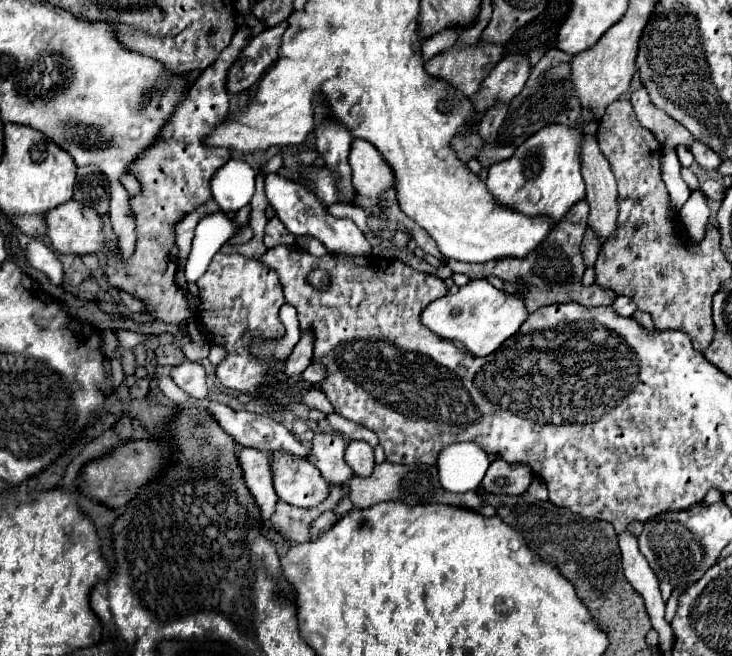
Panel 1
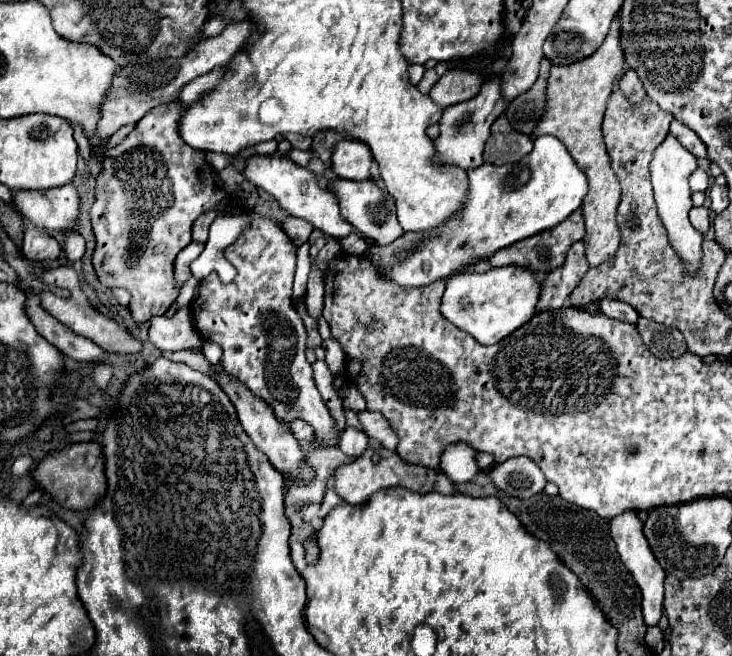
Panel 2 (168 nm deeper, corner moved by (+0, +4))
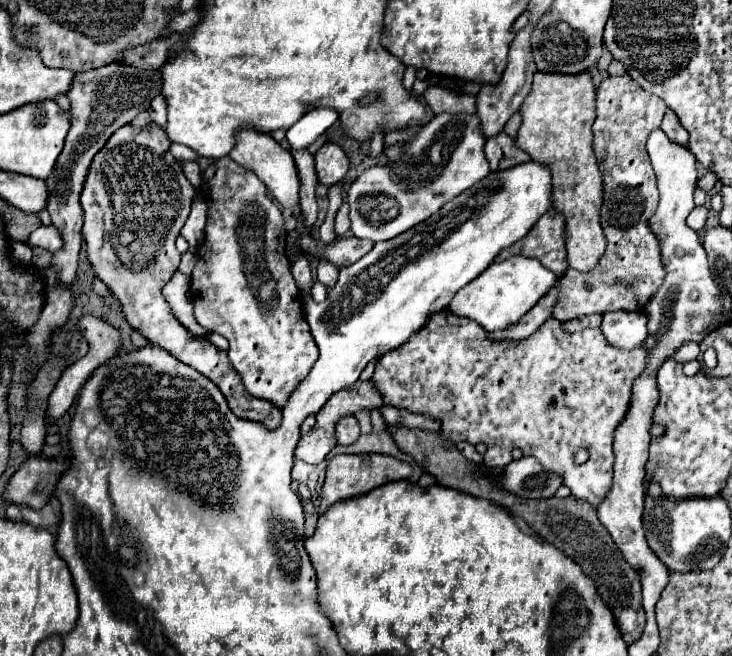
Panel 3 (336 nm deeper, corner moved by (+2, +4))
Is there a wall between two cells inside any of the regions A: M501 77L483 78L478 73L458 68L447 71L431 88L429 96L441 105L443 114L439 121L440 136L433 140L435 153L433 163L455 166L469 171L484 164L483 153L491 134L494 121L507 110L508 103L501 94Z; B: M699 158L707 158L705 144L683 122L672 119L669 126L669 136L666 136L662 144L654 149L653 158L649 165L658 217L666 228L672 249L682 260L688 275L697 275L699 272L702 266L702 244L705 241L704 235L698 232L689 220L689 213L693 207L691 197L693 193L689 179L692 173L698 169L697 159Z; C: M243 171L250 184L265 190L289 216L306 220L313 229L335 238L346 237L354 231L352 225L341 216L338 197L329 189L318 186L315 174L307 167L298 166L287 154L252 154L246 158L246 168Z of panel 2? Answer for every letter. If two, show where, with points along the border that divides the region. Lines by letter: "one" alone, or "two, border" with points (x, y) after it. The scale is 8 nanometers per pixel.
A: two, border (484, 78), (479, 91), (473, 97), (465, 101), (453, 103), (443, 109)
B: two, border (669, 135), (683, 146), (697, 158)
C: one

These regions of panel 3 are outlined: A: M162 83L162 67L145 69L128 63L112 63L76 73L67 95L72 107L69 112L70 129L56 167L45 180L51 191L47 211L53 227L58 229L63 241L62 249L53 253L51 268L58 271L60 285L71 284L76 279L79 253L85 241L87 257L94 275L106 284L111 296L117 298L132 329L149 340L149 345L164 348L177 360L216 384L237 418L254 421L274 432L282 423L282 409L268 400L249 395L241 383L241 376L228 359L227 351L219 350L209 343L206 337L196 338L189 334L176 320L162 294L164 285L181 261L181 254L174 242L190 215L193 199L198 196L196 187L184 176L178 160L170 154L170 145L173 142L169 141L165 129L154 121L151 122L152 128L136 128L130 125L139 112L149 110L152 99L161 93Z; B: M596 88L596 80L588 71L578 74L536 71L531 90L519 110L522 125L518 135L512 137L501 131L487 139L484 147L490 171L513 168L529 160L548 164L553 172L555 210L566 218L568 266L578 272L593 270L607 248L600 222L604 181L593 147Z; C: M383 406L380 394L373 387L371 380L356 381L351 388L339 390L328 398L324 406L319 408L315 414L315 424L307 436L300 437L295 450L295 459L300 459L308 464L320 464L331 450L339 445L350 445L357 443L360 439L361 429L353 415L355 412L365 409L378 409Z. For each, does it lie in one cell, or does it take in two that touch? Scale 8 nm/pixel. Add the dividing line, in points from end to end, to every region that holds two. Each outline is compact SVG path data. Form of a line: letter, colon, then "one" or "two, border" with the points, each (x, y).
A: two, border (129, 125), (120, 127), (91, 159), (79, 195), (83, 212), (83, 240)
B: two, border (515, 137), (516, 144), (531, 159)
C: two, border (352, 415), (343, 416), (335, 424), (334, 433), (337, 443)

